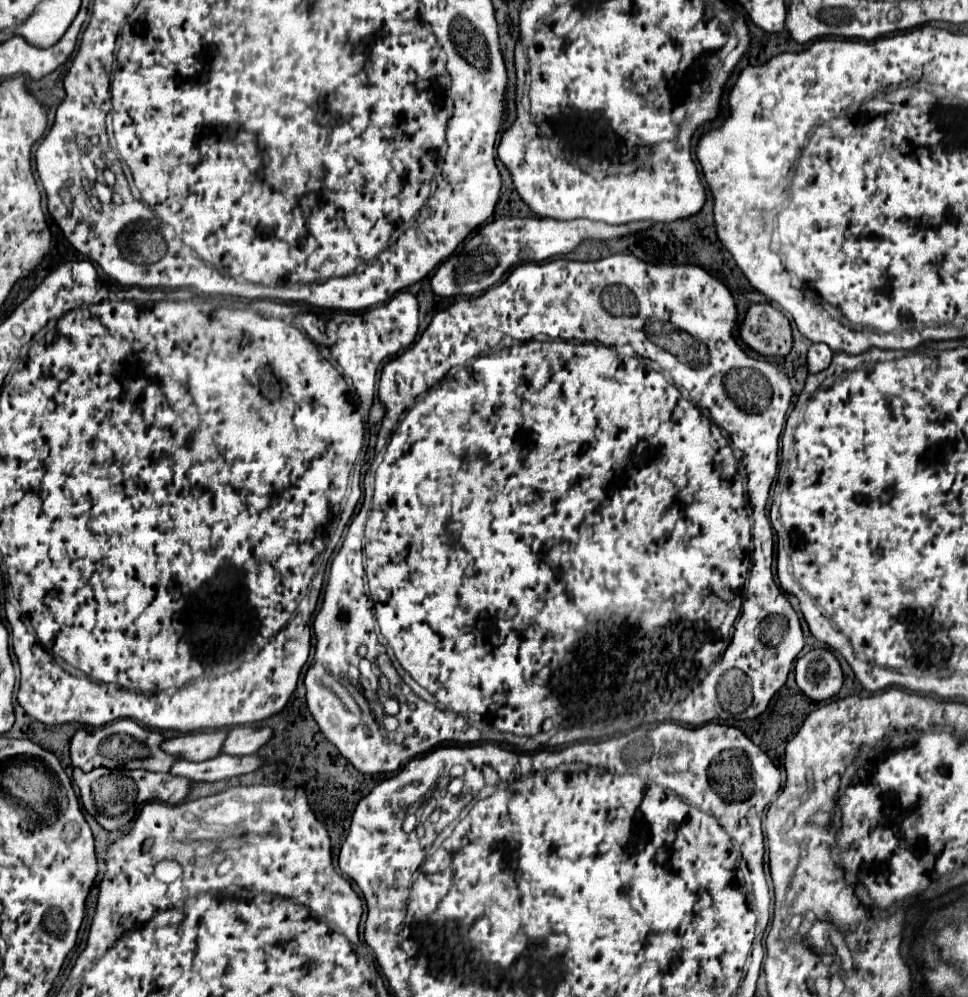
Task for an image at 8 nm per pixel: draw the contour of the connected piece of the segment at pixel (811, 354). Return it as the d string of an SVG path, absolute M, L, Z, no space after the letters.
M812 344L808 348L808 370L812 374L826 370L832 356L834 356L834 352L828 348L828 344Z

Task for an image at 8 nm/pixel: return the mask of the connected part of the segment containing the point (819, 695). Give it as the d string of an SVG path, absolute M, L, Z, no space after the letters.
M810 650L796 662L796 684L812 700L828 700L842 688L842 668L836 656L826 650Z

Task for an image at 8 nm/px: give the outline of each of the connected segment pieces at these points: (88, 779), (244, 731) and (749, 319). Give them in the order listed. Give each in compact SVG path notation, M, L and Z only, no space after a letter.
M74 768L72 778L80 788L80 800L86 812L108 832L120 830L126 824L130 824L138 814L138 810L150 800L178 804L190 794L190 786L192 786L192 782L184 776L156 774L148 770L118 770L118 768L116 770L96 768L92 772L82 772L80 768Z
M236 726L230 730L222 752L232 754L232 756L246 756L258 752L270 738L272 738L272 728L250 728L250 726Z
M770 304L750 306L740 338L762 356L786 356L792 350L790 322Z

